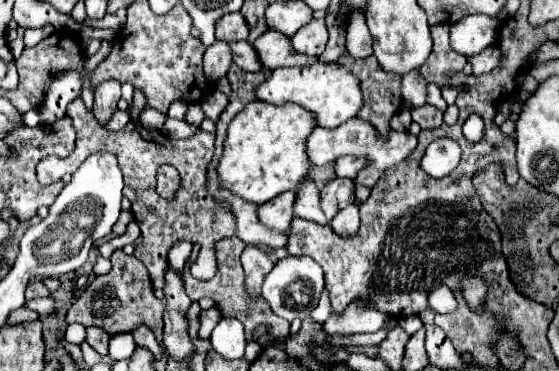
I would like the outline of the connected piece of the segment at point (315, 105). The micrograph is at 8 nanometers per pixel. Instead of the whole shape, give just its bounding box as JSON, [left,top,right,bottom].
[256,62,362,130]

